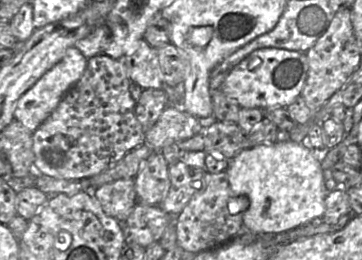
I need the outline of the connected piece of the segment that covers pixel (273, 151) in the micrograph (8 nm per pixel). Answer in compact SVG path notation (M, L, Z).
M288 140L285 142L275 142L272 145L258 145L252 148L244 149L229 160L225 171L228 175L229 185L233 193L237 196L247 196L250 201L248 209L243 213L243 231L250 231L254 234L279 234L310 223L314 219L321 217L325 212L325 198L327 193L331 191L328 191L325 187L319 153L314 152L314 150L307 144L296 143Z

